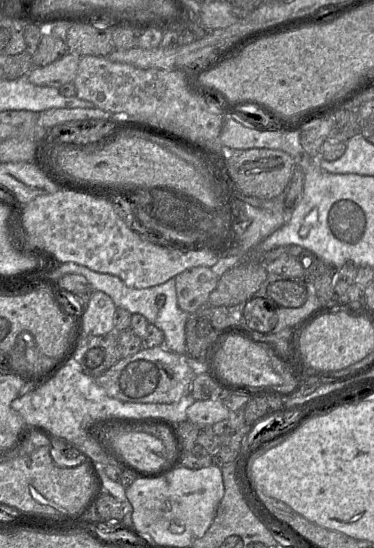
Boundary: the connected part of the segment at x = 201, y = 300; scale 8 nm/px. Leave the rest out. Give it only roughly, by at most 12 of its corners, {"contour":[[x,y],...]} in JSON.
{"contour":[[210,267],[175,277],[178,306],[195,313],[219,278]]}

